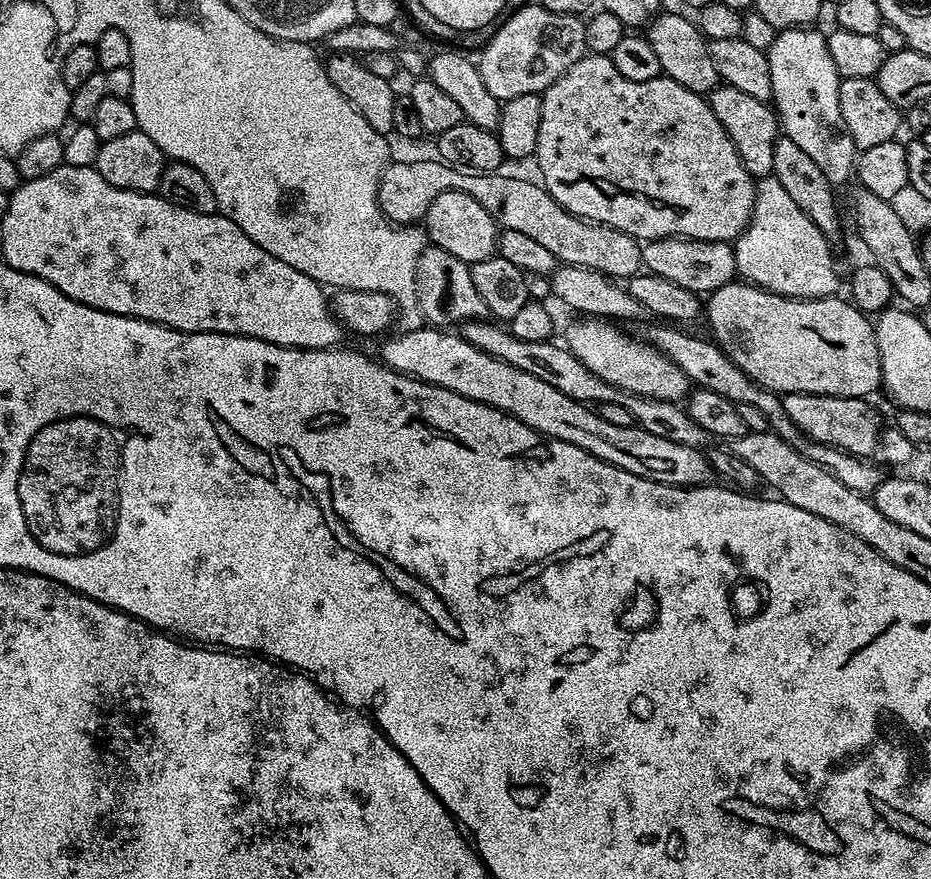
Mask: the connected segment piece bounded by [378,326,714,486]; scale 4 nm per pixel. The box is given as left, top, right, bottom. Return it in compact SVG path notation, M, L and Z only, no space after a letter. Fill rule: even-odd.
M421 326L403 331L400 335L402 336L386 341L378 353L379 359L395 372L404 372L415 380L437 384L440 388L454 390L454 394L462 394L474 402L482 402L486 406L502 410L507 416L518 418L518 422L530 426L541 436L549 440L570 442L570 446L578 446L594 458L610 462L630 474L638 474L638 478L673 486L704 486L711 481L708 479L713 479L712 463L700 448L682 446L678 442L670 442L670 438L658 438L658 434L650 434L650 430L639 426L614 426L611 422L606 422L606 418L602 418L595 407L562 394L562 390L554 390L550 382L542 382L542 378L526 374L526 370L518 370L505 360L499 360L476 349L455 331L441 330L436 326Z

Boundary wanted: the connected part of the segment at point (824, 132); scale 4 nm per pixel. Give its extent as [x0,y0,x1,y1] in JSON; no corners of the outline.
[766,27,858,186]

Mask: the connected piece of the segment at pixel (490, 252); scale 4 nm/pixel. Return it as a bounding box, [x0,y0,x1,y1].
[422,189,499,266]

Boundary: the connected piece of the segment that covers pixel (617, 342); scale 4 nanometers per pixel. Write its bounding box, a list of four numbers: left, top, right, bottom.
[566,318,690,401]

